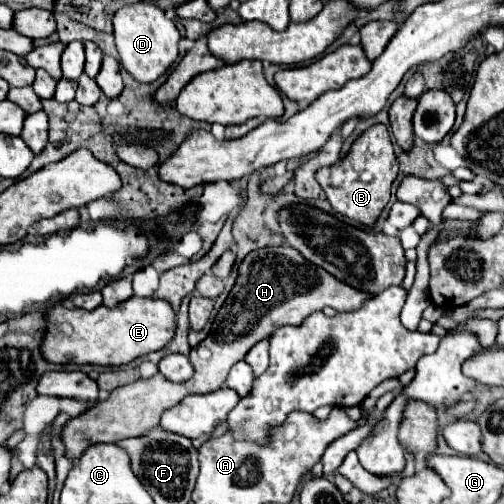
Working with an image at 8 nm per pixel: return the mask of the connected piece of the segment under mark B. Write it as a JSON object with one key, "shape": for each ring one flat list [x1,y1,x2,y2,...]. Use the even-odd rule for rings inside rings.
{"shape":[[377,123,353,141,349,153,341,161,321,167,317,171,317,181,337,213,371,227,391,197,391,183,395,181,397,171,399,165,389,129,383,123]]}

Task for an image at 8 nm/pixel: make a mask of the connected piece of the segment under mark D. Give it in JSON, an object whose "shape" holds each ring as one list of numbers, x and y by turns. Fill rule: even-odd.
{"shape":[[137,1,133,5,123,5,113,15,113,35,119,51,121,65,141,83,151,83,163,75,177,59,179,49,179,31,171,19,165,17,165,11,149,1]]}

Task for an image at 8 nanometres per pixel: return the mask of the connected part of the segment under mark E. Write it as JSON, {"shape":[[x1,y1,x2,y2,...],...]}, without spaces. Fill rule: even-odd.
{"shape":[[129,297,117,307,99,305,93,311,67,309,61,301,45,315,47,327,41,343,41,355,55,365,91,363,91,365,123,365,141,355,165,347,175,333,175,311,165,299]]}

